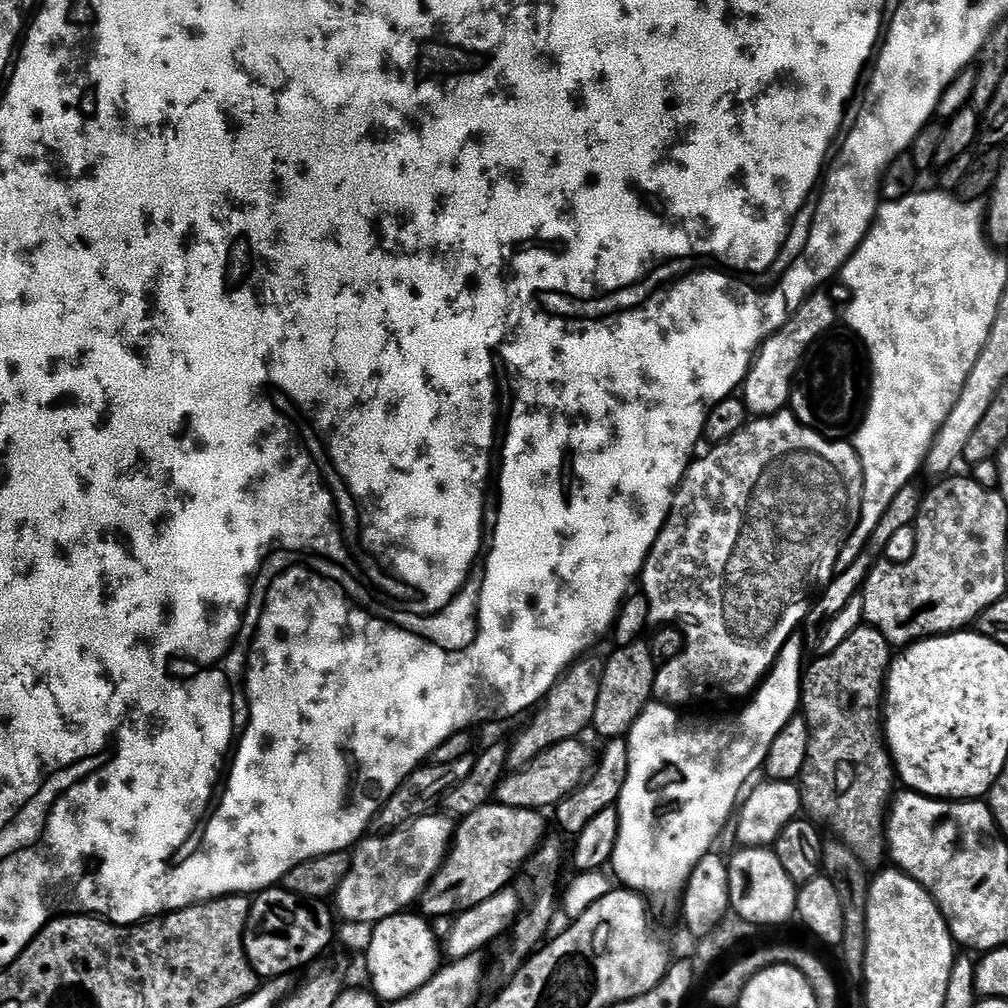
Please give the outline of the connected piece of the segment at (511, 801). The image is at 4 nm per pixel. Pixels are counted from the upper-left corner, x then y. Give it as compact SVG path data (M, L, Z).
M583 739L567 740L550 746L534 762L524 768L509 771L496 787L495 803L526 810L552 810L570 795L579 784L588 779L594 767L594 752L584 745Z

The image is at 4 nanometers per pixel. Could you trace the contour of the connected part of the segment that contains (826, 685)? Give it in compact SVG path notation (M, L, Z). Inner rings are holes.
M861 626L856 628L852 634L837 649L827 654L820 654L816 661L807 665L804 673L804 683L802 685L802 714L808 719L808 729L812 732L810 738L810 750L806 758L804 775L802 777L802 804L805 809L813 812L811 815L817 821L829 820L835 832L842 837L844 842L851 845L852 849L859 854L861 860L871 862L871 860L885 859L886 856L886 817L890 811L890 801L893 799L892 783L897 783L898 777L896 769L892 763L892 755L888 752L888 745L882 731L882 697L886 687L886 673L889 664L892 663L894 655L893 649L888 643L888 639L871 626Z

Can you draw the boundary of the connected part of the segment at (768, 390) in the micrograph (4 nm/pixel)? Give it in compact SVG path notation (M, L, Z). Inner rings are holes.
M817 290L807 296L798 311L786 322L786 326L779 328L761 344L742 385L744 405L753 417L772 416L775 412L785 411L789 407L796 371L803 364L804 355L821 336L837 327L838 308L836 312L835 302L826 293L827 291Z

